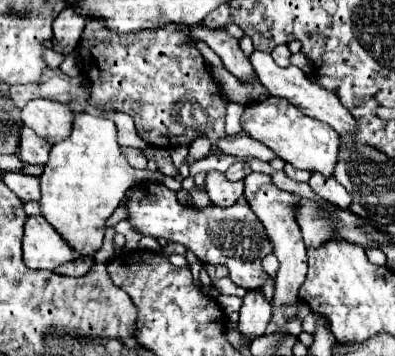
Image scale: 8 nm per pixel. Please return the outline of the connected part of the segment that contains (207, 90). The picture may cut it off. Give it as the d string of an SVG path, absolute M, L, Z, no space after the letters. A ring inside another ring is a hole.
M91 18L83 30L83 36L77 44L77 52L81 56L81 64L87 70L87 78L91 80L91 104L115 106L119 112L133 116L137 134L155 148L171 150L173 146L191 146L197 138L207 136L211 140L211 152L215 156L223 156L217 148L217 142L227 136L225 132L225 112L227 100L215 84L209 66L201 52L185 40L179 32L177 24L169 24L163 28L147 28L129 34L117 34L105 26L103 18Z

